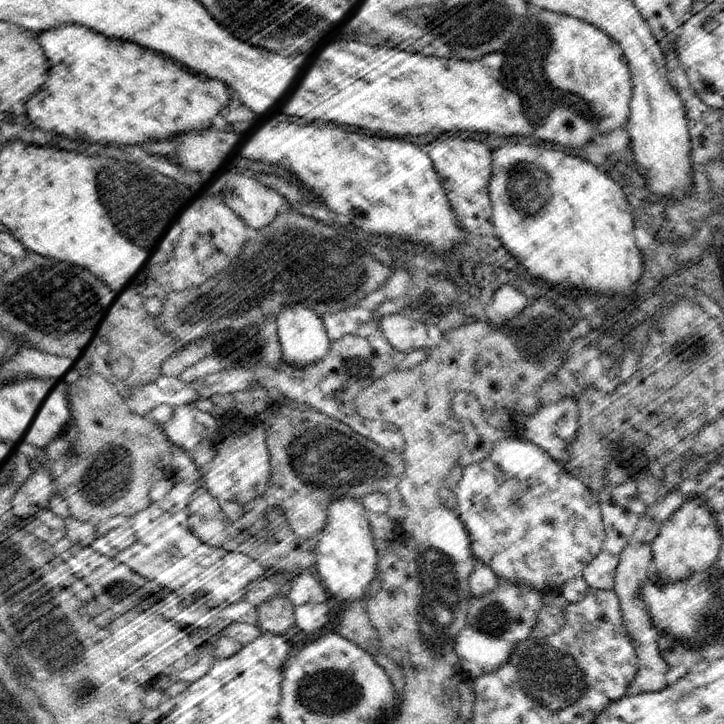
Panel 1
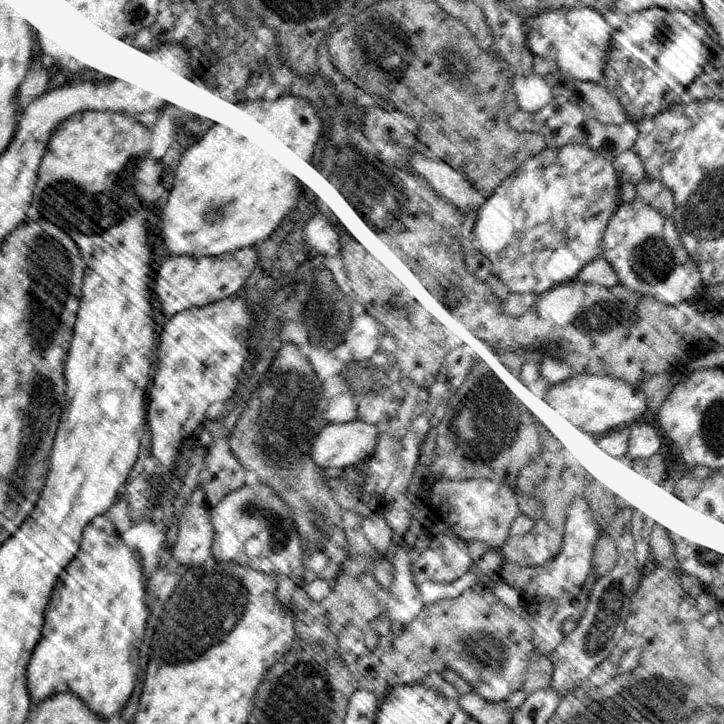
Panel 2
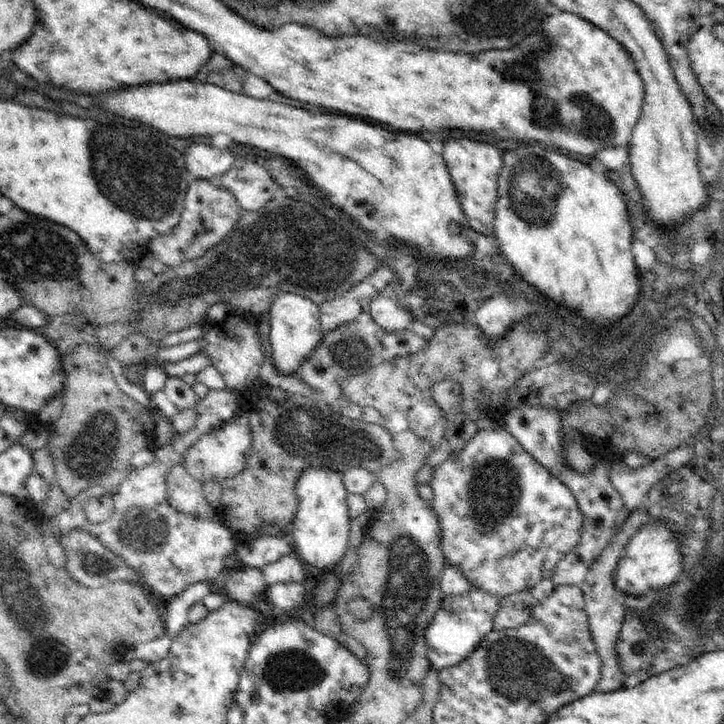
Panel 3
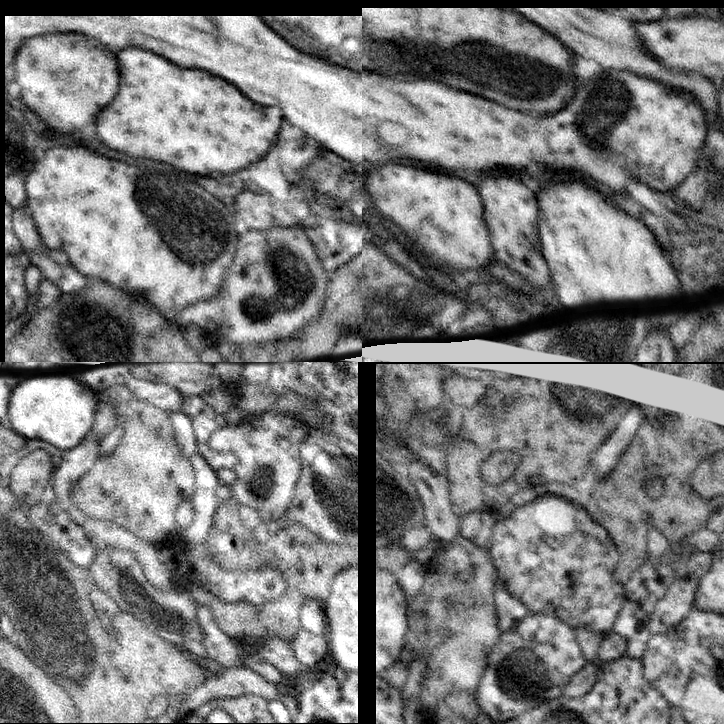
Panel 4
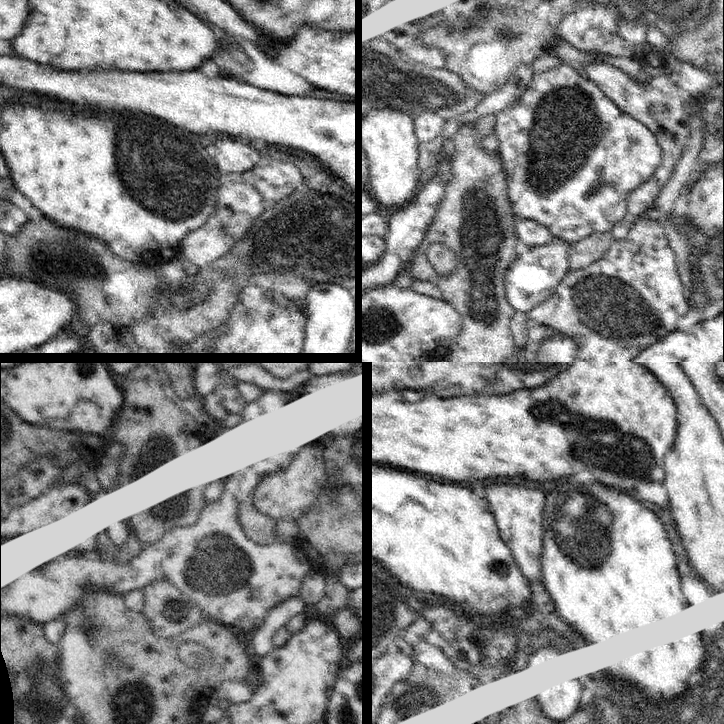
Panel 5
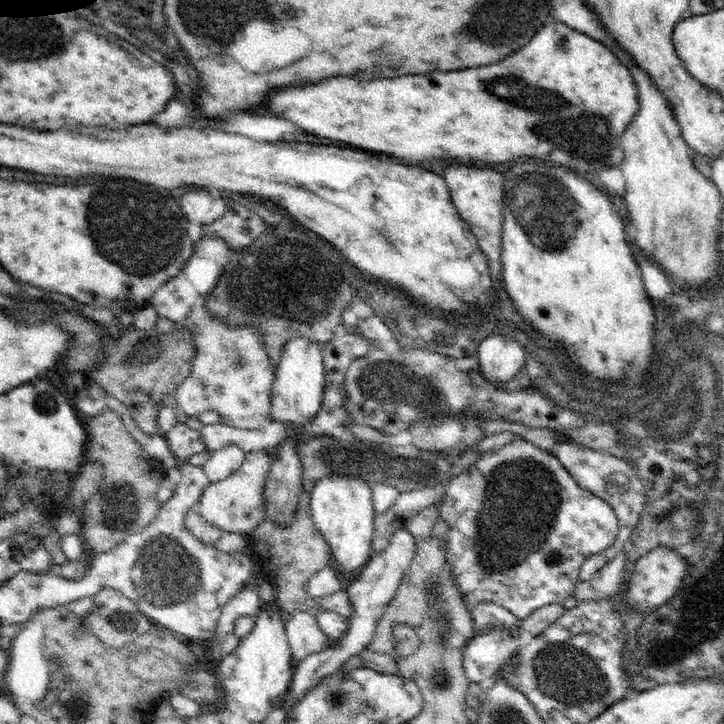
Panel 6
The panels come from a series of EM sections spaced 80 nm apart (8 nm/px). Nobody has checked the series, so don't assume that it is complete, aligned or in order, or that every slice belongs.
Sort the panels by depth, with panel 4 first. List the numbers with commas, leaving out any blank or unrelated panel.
4, 2, 1, 3, 5, 6

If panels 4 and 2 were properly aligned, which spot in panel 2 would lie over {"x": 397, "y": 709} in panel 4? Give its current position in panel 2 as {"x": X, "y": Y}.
{"x": 689, "y": 379}

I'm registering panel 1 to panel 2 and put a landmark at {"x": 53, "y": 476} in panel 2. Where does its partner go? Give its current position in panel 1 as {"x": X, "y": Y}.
{"x": 278, "y": 52}

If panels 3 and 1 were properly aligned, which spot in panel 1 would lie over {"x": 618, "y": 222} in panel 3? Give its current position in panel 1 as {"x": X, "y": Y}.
{"x": 621, "y": 221}

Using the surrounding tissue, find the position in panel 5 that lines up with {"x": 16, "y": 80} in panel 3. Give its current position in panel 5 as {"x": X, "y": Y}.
{"x": 24, "y": 71}

